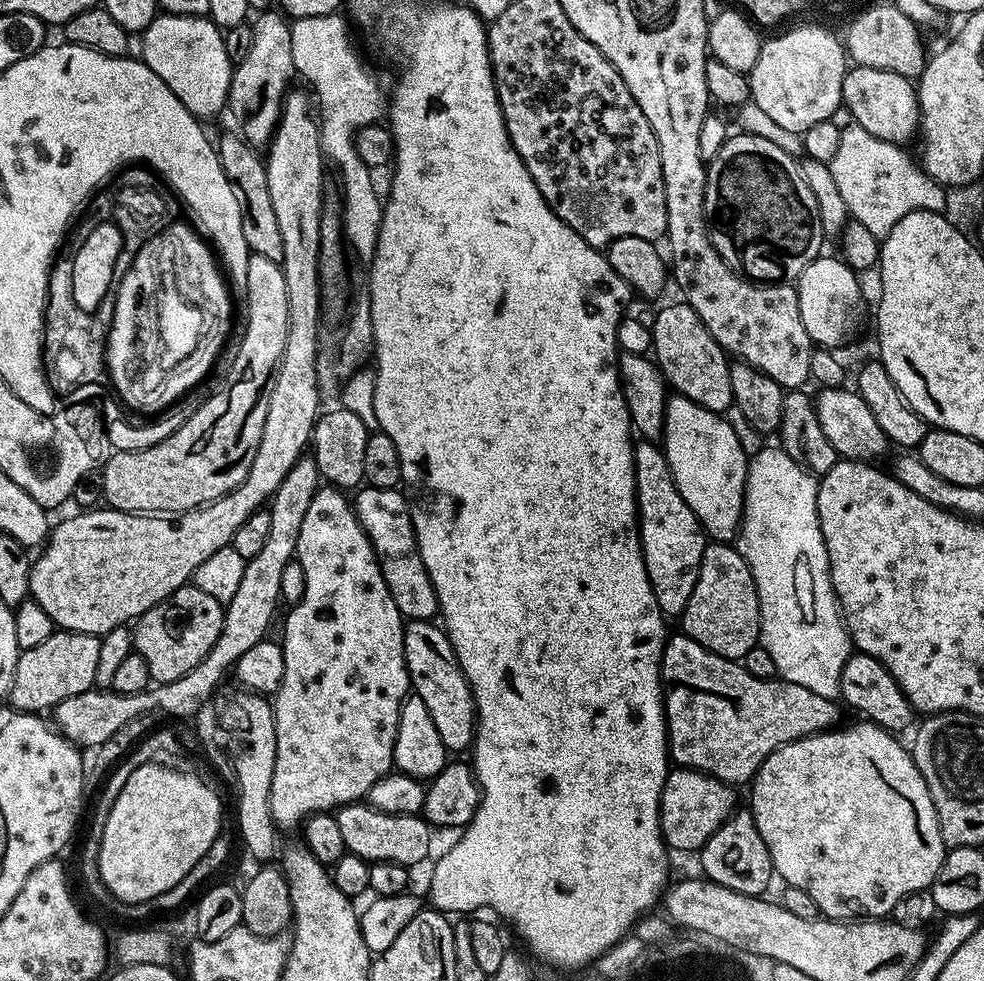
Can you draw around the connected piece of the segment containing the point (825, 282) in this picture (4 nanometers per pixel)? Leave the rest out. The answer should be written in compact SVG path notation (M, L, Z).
M839 255L817 256L794 281L798 294L798 314L802 314L802 326L810 334L813 345L821 349L839 350L860 328L864 316L864 292L860 289L858 272Z

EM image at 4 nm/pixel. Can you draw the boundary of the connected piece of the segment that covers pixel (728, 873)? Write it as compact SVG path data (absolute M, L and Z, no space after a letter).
M733 811L728 820L714 830L703 848L699 849L700 864L704 867L703 875L711 883L721 884L738 894L763 897L768 883L774 880L774 869L770 850L766 850L766 842L762 842L762 834L758 834L758 826L754 822L751 811Z

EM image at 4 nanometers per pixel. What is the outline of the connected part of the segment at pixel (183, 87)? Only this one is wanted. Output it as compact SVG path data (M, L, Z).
M157 14L154 22L142 33L142 59L166 86L197 118L216 116L225 111L232 81L232 59L226 54L224 32L208 16L174 16Z

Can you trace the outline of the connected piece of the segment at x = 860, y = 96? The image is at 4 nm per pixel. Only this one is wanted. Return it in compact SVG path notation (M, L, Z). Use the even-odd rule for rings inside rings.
M855 65L851 67L843 78L843 107L849 110L849 116L855 123L869 131L876 138L883 141L890 141L892 144L901 146L906 142L915 139L920 126L920 99L915 83L907 76L894 74L893 71L878 70L874 67L862 67Z

